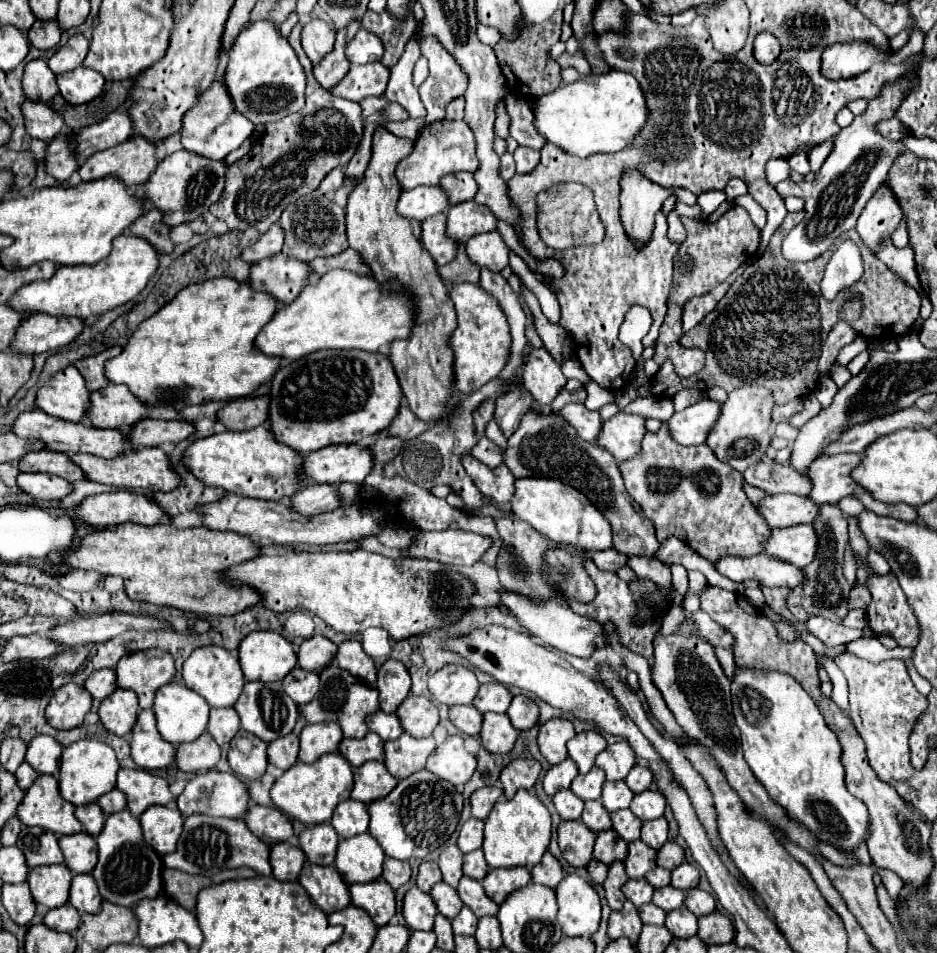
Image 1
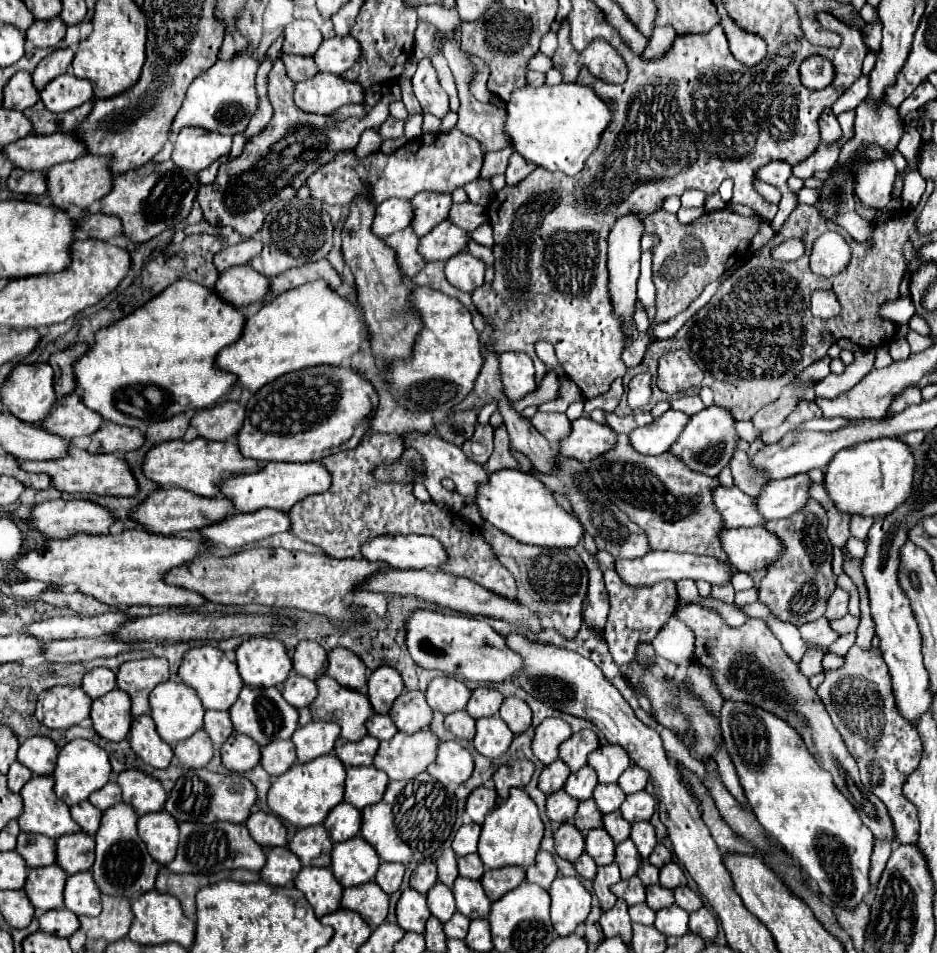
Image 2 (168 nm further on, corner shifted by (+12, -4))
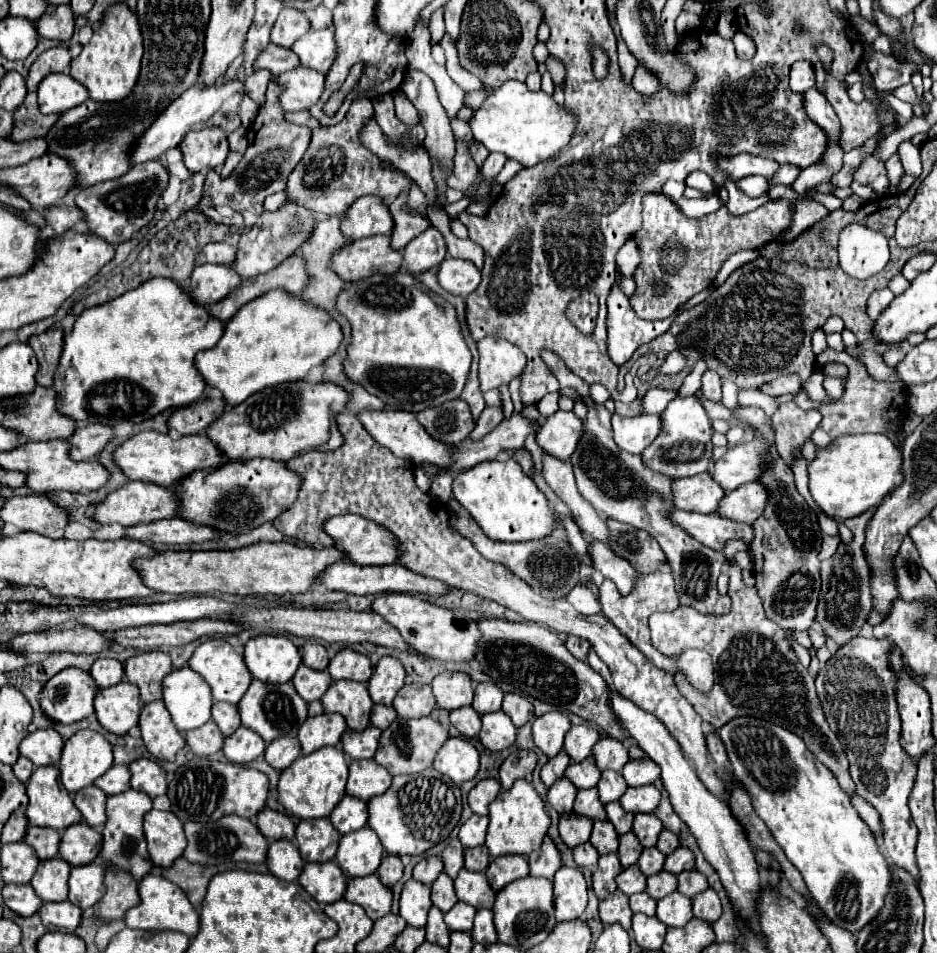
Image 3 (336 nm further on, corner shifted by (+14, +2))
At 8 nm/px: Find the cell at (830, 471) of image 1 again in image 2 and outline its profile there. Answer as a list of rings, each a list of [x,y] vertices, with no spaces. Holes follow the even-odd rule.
[[[808,475],[768,481],[762,493],[754,499],[754,505],[766,521],[788,517],[800,511],[800,505],[804,505],[804,501],[808,499],[808,483],[810,483]]]

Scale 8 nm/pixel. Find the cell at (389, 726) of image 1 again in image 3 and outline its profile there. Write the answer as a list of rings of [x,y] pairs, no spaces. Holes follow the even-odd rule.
[[[374,705],[372,715],[370,715],[370,723],[372,723],[374,727],[386,729],[394,719],[396,719],[394,707],[388,707],[388,705]]]

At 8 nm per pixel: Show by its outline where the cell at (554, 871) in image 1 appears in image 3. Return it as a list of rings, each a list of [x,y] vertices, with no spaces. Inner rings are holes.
[[[546,837],[542,841],[542,847],[528,857],[528,863],[530,863],[530,875],[544,879],[552,879],[554,873],[562,867],[560,853],[550,837]]]

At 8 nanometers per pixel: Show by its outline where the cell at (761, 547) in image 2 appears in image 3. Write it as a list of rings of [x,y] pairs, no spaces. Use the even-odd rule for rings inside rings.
[[[674,509],[670,519],[684,527],[688,535],[698,539],[702,545],[710,549],[724,549],[730,539],[742,539],[748,545],[752,543],[752,525],[748,523],[734,523],[732,519],[722,519],[720,515],[704,515],[694,511],[680,511]]]

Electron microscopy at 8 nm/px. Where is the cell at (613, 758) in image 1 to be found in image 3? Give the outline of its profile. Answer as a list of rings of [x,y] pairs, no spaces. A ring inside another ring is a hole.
[[[602,737],[594,749],[592,755],[596,759],[596,765],[600,771],[612,769],[612,771],[622,771],[622,767],[628,763],[628,751],[624,747],[624,743],[620,743],[618,739],[612,737]]]

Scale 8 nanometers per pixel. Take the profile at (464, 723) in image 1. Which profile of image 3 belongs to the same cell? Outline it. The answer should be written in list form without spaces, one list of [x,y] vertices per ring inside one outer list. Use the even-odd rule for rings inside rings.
[[[460,707],[450,711],[450,723],[464,735],[474,737],[480,731],[480,715],[472,707]]]

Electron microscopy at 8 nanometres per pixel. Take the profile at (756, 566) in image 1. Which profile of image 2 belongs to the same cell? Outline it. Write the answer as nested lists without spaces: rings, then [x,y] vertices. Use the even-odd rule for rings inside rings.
[[[652,551],[652,553],[648,553],[648,557],[642,557],[642,559],[618,559],[614,563],[614,567],[616,567],[616,573],[620,575],[620,579],[630,587],[648,587],[648,585],[654,585],[654,583],[660,583],[666,579],[672,579],[672,581],[704,579],[710,585],[724,585],[732,579],[732,573],[734,573],[726,563],[720,563],[714,557],[696,557],[690,553],[672,553],[672,551],[668,551],[668,553]]]

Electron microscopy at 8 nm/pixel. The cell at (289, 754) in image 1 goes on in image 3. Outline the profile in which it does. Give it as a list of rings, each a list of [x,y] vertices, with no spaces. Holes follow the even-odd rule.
[[[280,737],[274,739],[266,751],[264,751],[264,759],[270,767],[274,767],[276,771],[282,771],[286,767],[290,767],[290,763],[300,755],[300,743],[298,739],[292,737]]]

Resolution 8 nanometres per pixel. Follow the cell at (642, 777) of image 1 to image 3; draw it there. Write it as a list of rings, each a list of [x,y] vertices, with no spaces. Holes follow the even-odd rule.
[[[630,759],[626,767],[622,769],[622,775],[628,783],[628,787],[640,787],[650,785],[660,779],[660,767],[652,759]]]

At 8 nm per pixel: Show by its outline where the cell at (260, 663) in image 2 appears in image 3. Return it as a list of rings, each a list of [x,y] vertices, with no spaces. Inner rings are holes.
[[[258,635],[248,639],[244,661],[254,679],[262,683],[286,683],[294,677],[302,657],[286,635]]]

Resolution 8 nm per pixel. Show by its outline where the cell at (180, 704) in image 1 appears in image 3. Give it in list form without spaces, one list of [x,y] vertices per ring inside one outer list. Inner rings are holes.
[[[190,667],[176,669],[162,679],[162,701],[180,733],[196,729],[210,719],[210,687]]]

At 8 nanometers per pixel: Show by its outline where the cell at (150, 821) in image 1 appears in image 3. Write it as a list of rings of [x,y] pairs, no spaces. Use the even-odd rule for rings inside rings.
[[[148,811],[144,815],[144,833],[150,859],[158,867],[172,865],[172,861],[178,859],[186,847],[182,823],[172,811]]]

